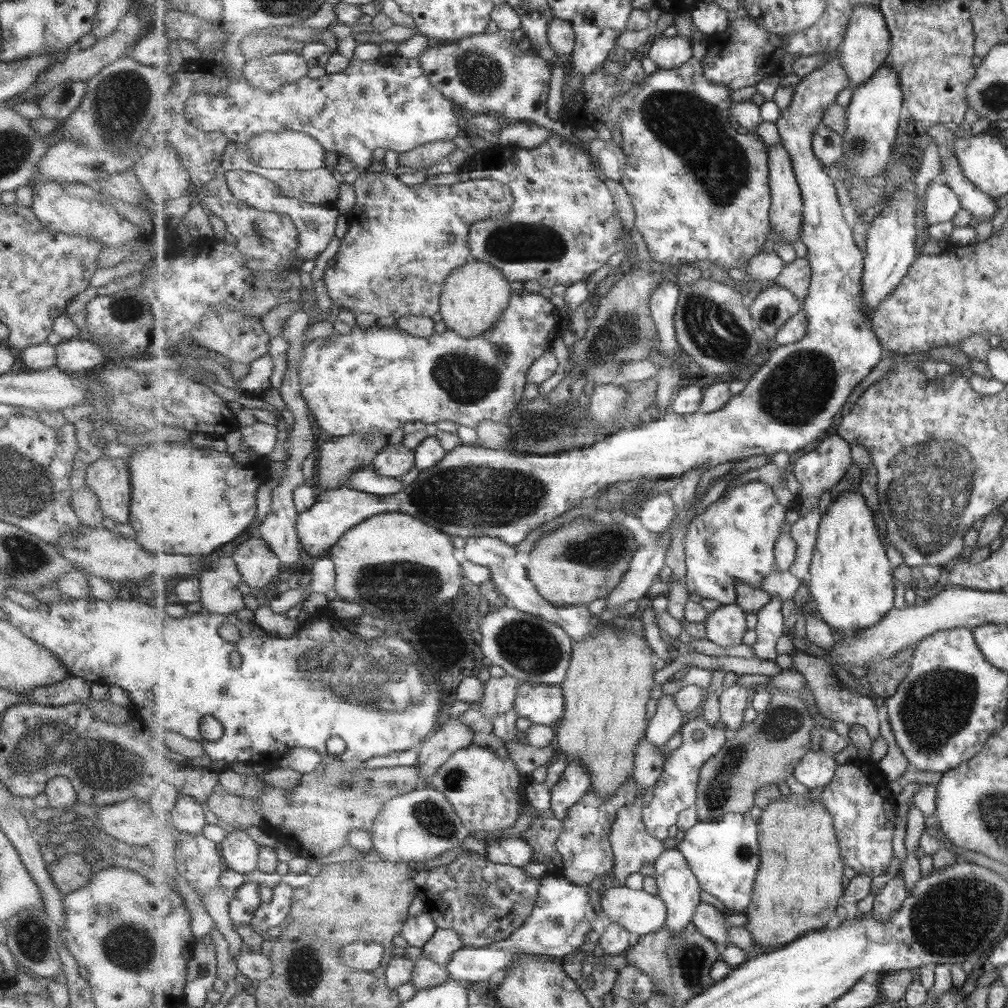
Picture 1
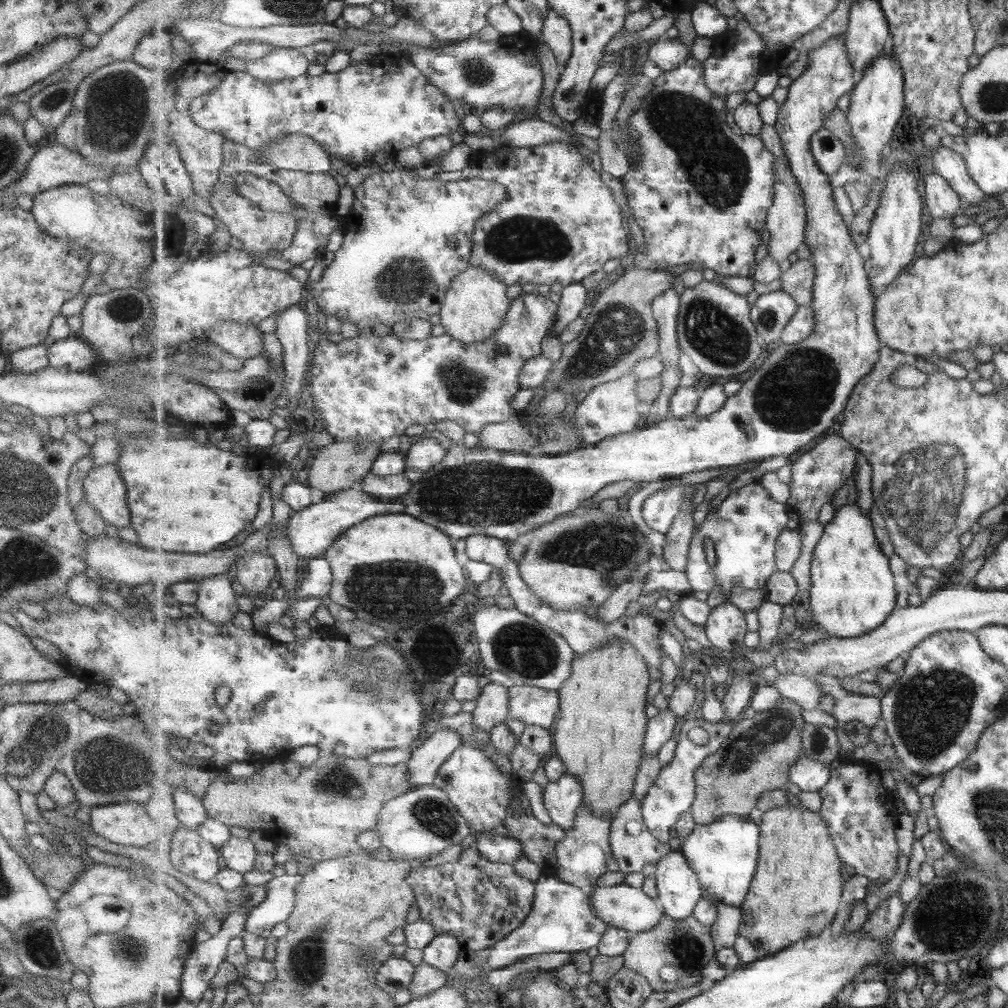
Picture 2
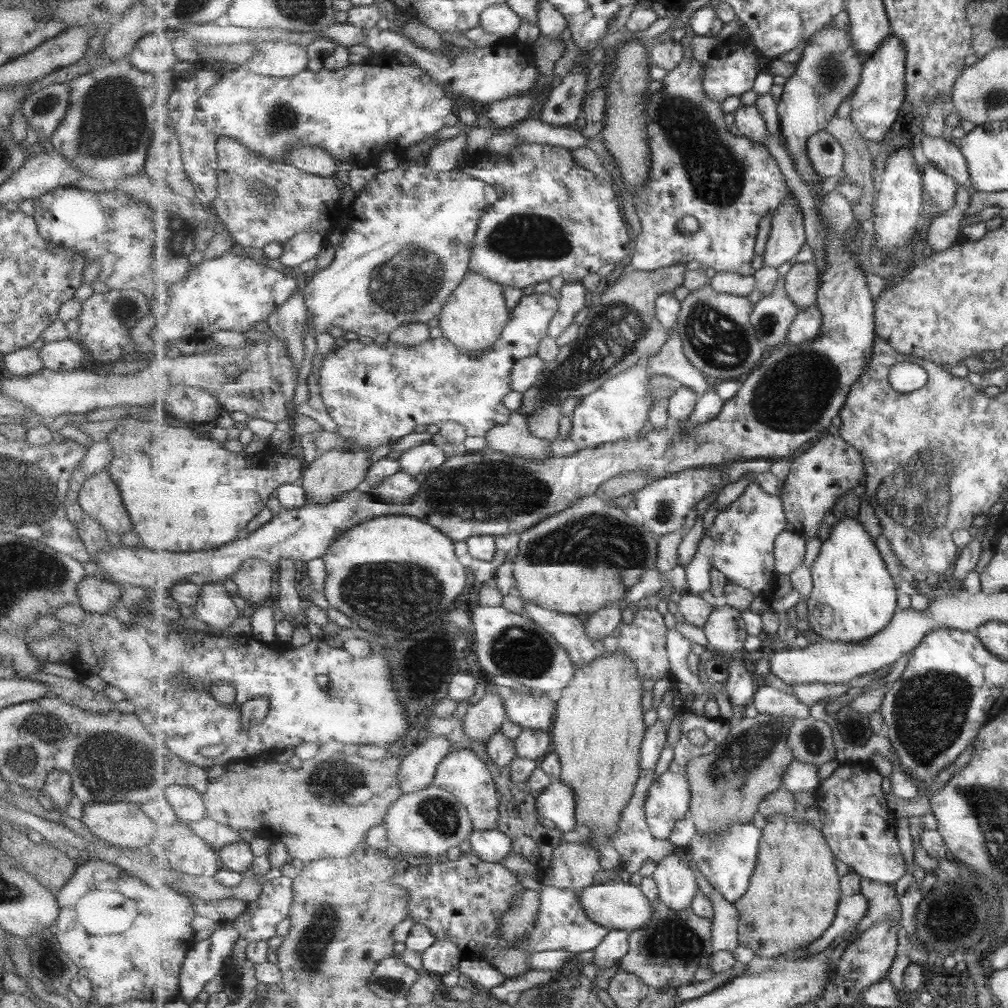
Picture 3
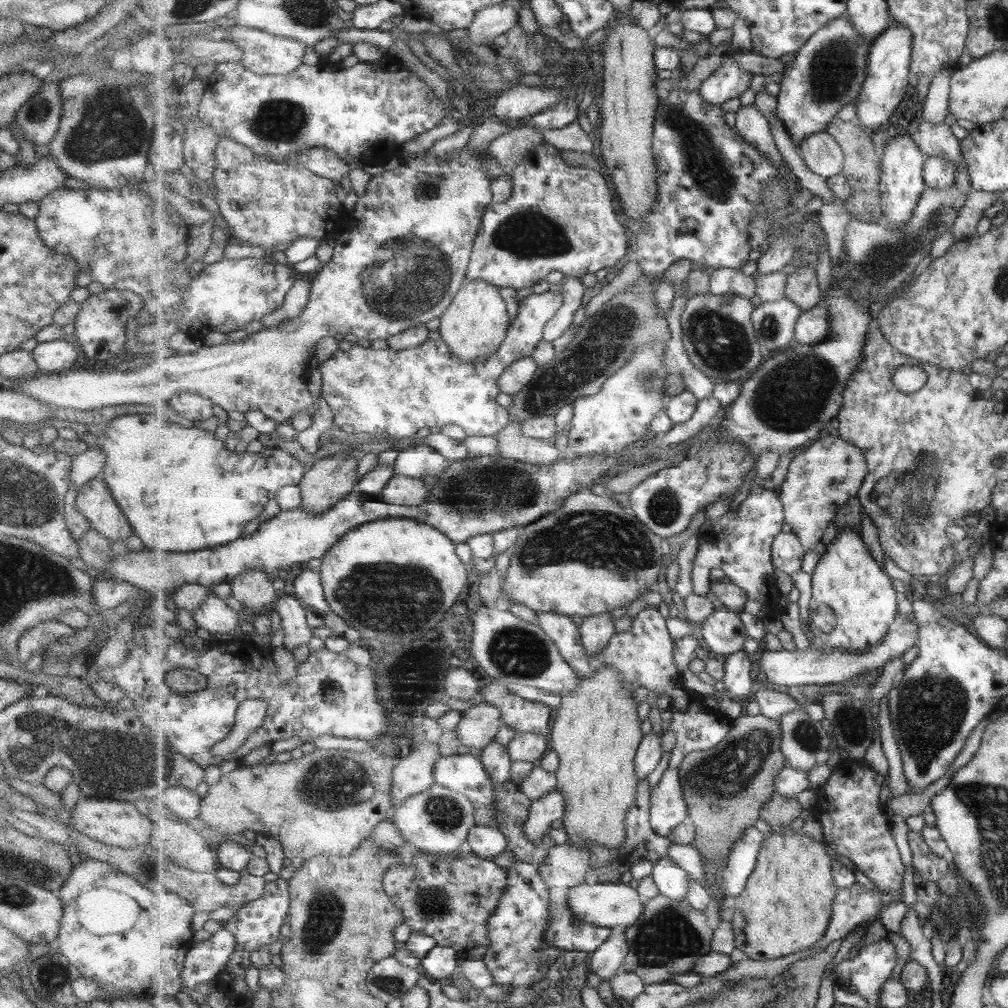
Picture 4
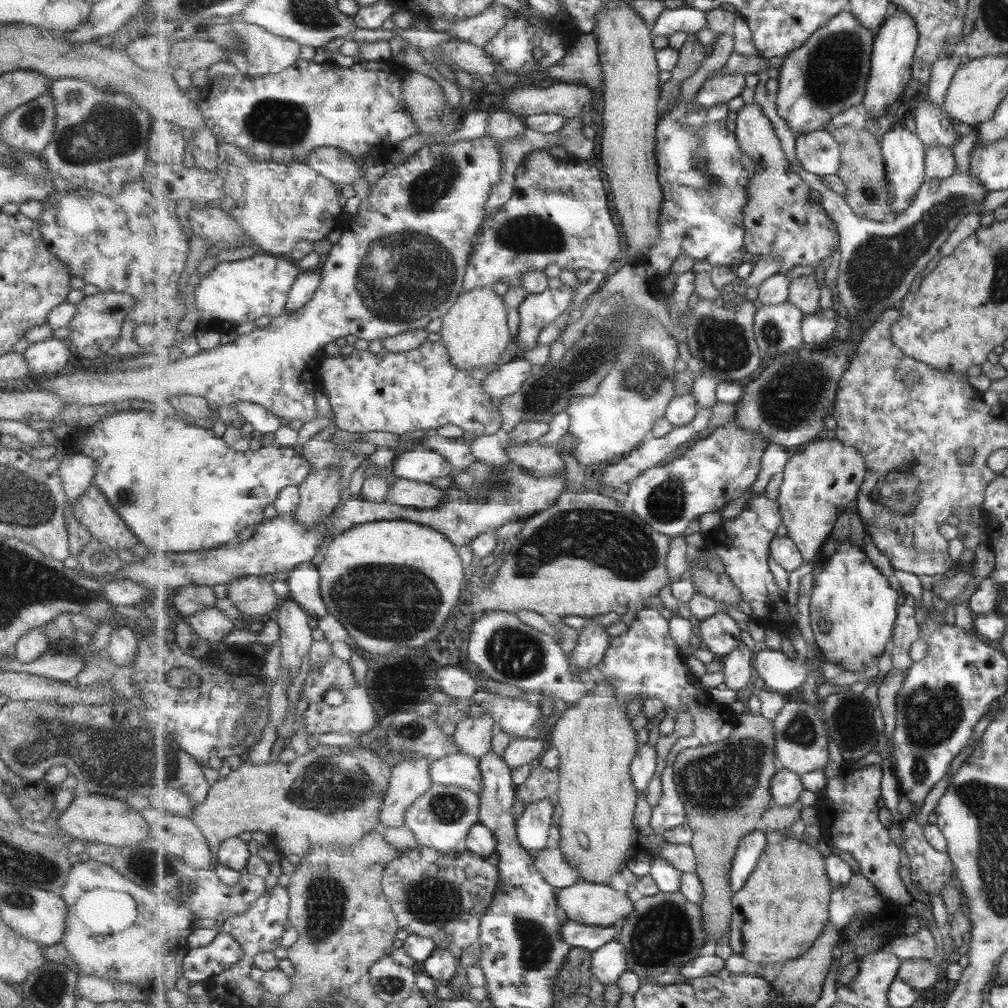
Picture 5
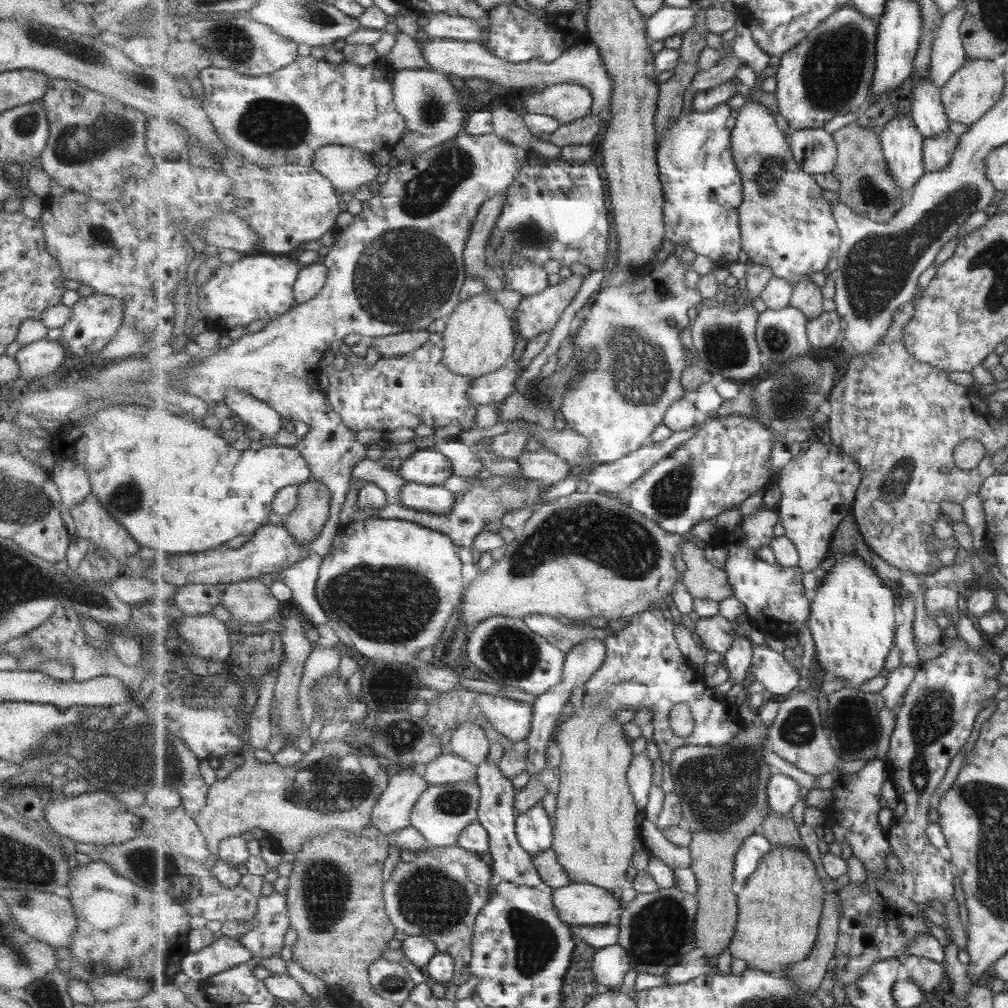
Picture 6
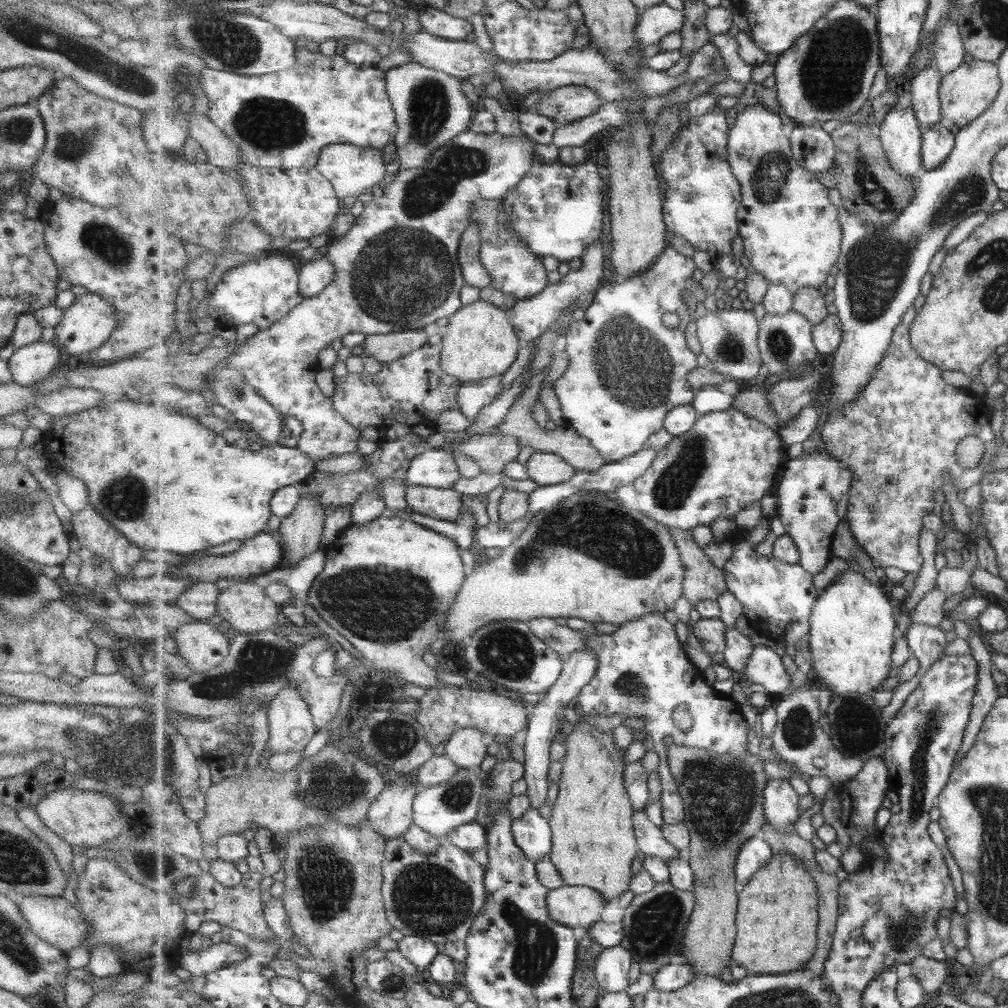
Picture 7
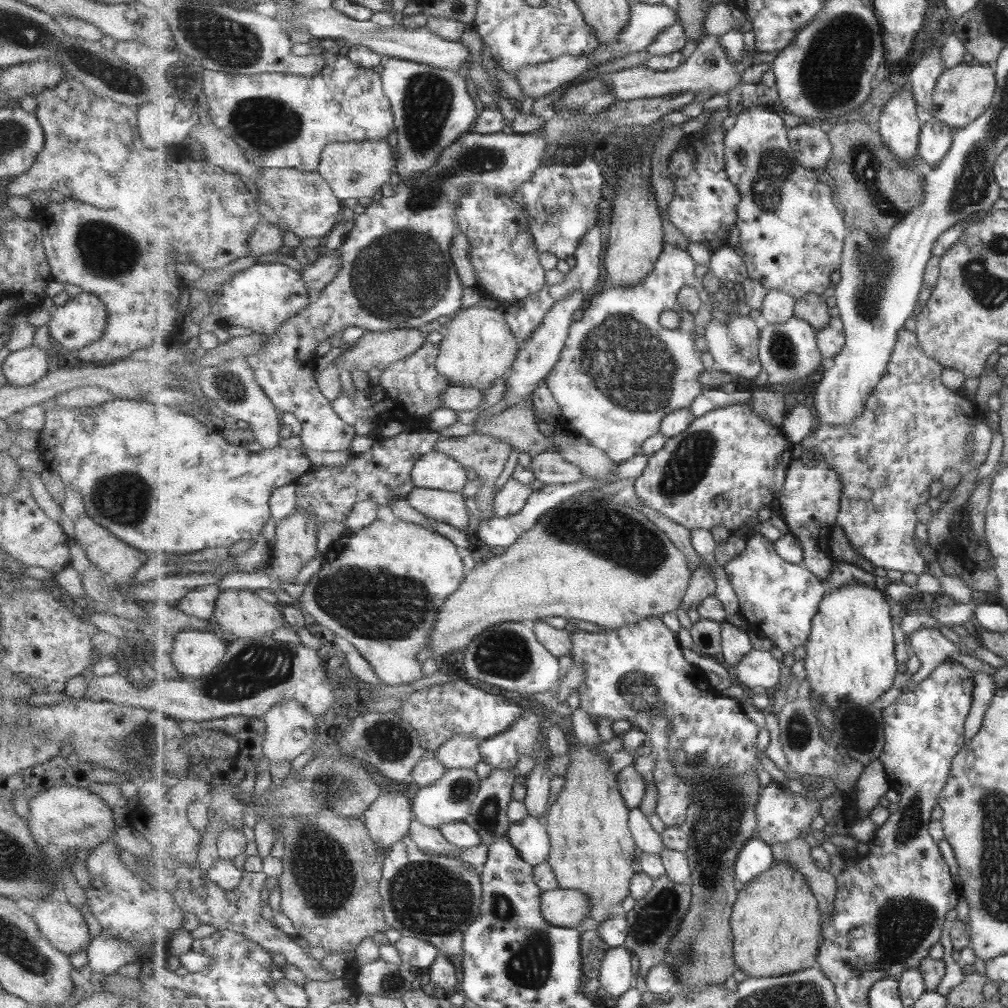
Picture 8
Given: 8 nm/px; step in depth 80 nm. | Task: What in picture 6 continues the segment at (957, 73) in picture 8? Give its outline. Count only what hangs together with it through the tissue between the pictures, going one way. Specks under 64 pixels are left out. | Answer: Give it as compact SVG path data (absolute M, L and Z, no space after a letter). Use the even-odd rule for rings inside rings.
M1001 56L994 60L965 61L959 72L942 88L942 104L946 109L949 121L966 126L977 123L986 113L998 103L998 98L1005 86L1004 61Z

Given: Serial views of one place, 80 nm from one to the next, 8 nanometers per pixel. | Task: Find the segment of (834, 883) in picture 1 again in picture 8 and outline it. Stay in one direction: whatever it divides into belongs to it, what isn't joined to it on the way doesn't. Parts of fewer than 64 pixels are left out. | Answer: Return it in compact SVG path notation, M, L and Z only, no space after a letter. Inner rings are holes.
M777 861L771 871L763 873L753 883L740 887L732 915L734 959L736 966L747 977L785 976L819 966L823 920L818 897L811 892L806 879L791 864Z

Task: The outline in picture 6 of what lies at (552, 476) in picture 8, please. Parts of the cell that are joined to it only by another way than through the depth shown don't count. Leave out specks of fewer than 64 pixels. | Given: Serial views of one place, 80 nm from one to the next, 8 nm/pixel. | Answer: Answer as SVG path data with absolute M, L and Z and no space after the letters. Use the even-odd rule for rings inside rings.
M540 448L525 451L518 461L522 466L521 475L526 479L537 480L546 487L564 481L571 474L571 466L552 450Z

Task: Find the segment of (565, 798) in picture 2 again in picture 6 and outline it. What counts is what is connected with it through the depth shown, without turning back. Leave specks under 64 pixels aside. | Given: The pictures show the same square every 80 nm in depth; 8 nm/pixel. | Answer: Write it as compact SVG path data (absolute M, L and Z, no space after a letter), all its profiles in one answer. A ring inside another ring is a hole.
M540 803L518 815L516 828L520 844L533 857L554 846L554 826L548 812L550 803Z

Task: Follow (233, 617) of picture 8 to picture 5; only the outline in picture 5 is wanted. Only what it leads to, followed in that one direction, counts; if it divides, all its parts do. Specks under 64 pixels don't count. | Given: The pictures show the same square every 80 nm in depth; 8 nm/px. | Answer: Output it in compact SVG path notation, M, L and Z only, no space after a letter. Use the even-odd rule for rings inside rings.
M244 576L227 586L228 596L241 616L255 621L265 614L276 614L279 597L265 576Z

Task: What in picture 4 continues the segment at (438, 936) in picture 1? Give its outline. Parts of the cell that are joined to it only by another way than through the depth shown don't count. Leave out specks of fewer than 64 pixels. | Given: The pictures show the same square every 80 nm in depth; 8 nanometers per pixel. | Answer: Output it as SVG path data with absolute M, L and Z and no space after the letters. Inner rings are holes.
M437 945L421 961L420 969L432 979L454 977L458 974L458 949Z

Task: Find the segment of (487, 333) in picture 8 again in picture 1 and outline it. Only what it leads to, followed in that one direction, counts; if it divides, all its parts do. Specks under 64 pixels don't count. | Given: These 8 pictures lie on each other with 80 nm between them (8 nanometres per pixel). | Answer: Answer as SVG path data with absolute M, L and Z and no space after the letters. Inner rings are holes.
M475 261L456 268L442 294L440 314L447 328L459 333L463 338L475 338L491 330L502 319L503 313L510 307L511 282L492 264Z

